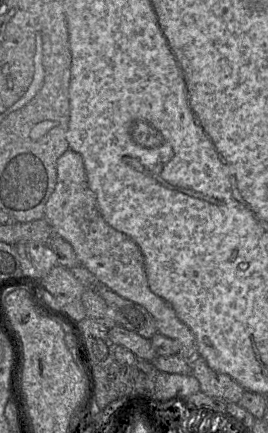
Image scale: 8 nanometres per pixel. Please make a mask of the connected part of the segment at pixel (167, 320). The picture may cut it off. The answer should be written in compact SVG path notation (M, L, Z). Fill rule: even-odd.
M69 147L57 161L56 186L46 202L44 219L52 227L54 235L72 247L79 265L91 272L100 285L148 310L155 320L158 333L178 343L178 355L189 361L197 355L196 339L190 328L179 319L168 302L150 290L139 246L103 219L96 196L89 188L82 157Z

